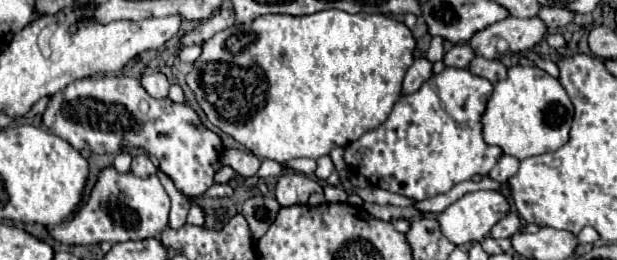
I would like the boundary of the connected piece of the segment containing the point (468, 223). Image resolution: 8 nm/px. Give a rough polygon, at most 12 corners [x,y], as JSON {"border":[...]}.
{"border":[[495,190],[469,192],[439,214],[453,244],[479,242],[511,204]]}

